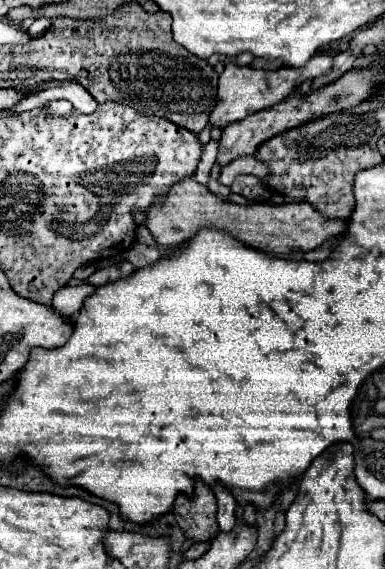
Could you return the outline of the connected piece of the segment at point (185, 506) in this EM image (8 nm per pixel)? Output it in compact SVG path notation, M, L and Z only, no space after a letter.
M199 478L195 482L193 496L179 494L173 510L181 530L185 530L185 534L195 540L207 540L219 532L215 520L215 512L217 512L215 494Z

